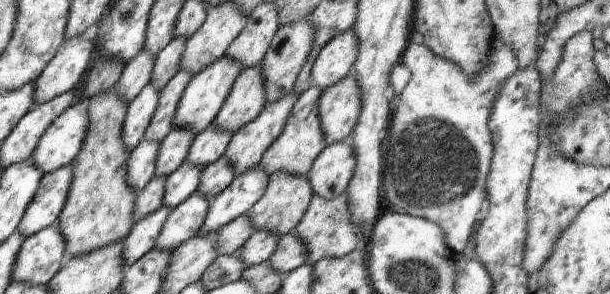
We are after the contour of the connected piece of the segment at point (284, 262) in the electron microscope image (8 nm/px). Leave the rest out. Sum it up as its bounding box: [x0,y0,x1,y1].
[267,233,307,275]

